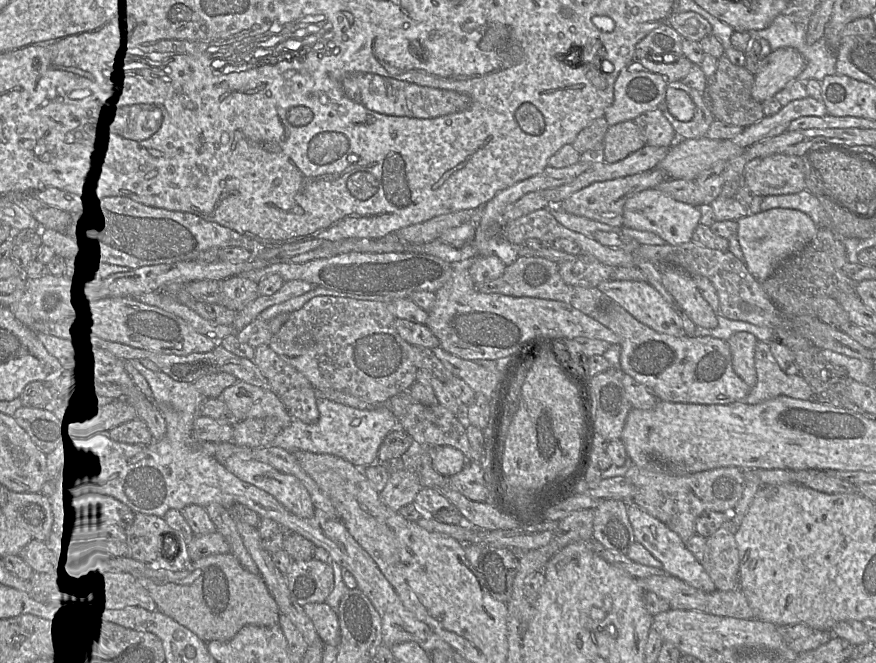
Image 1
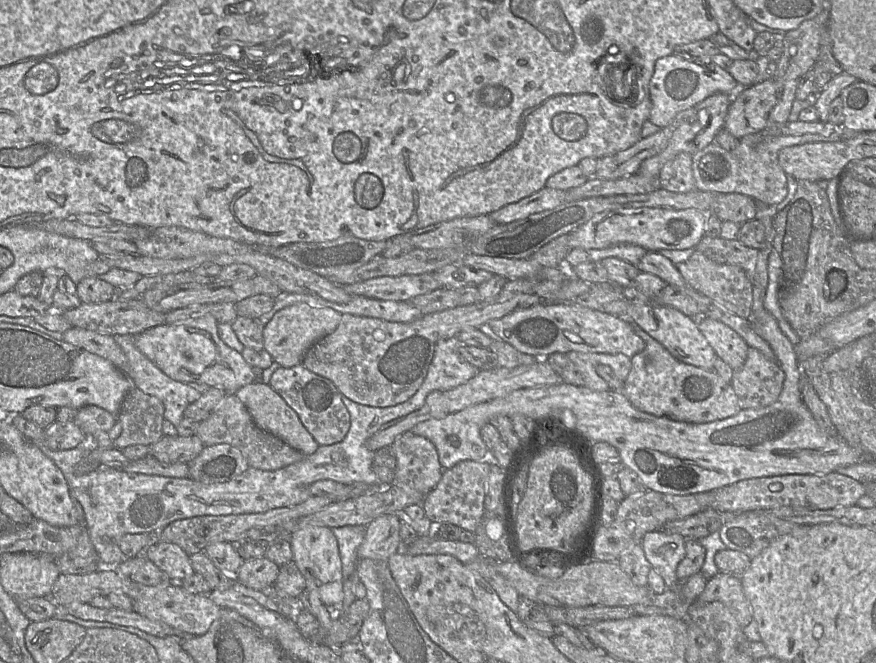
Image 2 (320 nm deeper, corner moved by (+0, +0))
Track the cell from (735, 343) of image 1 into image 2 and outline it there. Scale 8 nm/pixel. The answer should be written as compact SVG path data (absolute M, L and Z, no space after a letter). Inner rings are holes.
M749 347L743 366L733 372L731 384L741 409L757 409L777 401L784 378L777 361L769 360Z

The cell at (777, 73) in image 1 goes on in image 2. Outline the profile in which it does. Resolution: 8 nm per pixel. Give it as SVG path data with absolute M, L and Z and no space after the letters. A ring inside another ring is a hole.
M774 79L746 88L739 87L731 98L723 128L738 140L746 135L762 132L775 103Z

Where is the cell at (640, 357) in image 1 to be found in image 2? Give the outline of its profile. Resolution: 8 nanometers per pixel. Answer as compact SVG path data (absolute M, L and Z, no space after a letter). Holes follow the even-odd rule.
M625 314L620 318L628 322L645 342L645 348L631 358L632 368L622 389L637 409L654 416L687 423L722 420L741 410L731 382L721 378L714 369L707 370L678 361L632 317Z

